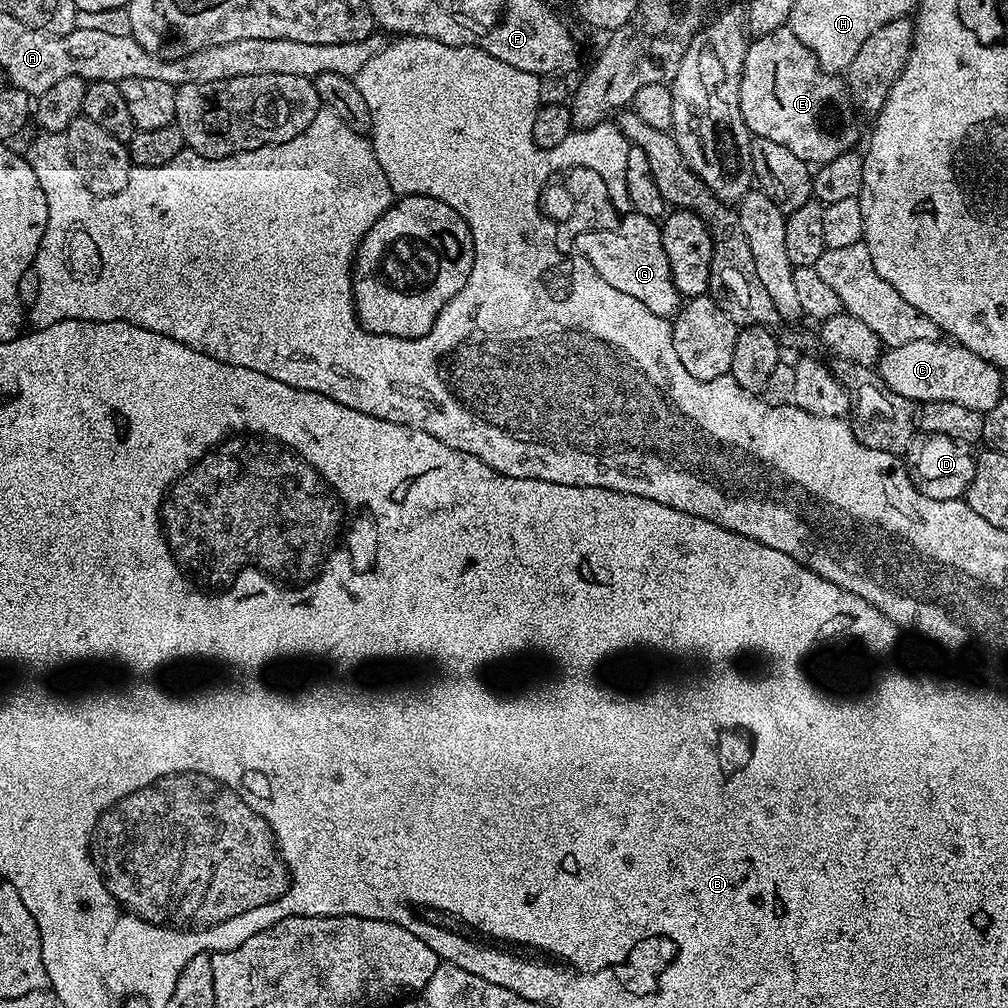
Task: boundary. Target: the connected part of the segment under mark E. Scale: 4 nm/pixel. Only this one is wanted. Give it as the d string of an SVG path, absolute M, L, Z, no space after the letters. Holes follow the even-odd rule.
M787 26L749 43L740 83L740 109L753 137L779 142L809 166L825 164L857 147L860 128L852 121L854 105L847 83L839 75L825 72ZM835 124L836 136L832 133Z

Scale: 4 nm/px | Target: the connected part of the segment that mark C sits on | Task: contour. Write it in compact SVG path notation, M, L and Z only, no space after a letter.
M944 338L926 342L906 342L906 346L887 349L878 361L878 373L890 391L915 401L917 405L926 402L959 402L962 406L970 406L970 410L985 413L994 410L994 406L998 406L998 402L1005 395L1004 380L1000 377L1003 376L1001 369L986 358L966 350L961 344L949 342Z

